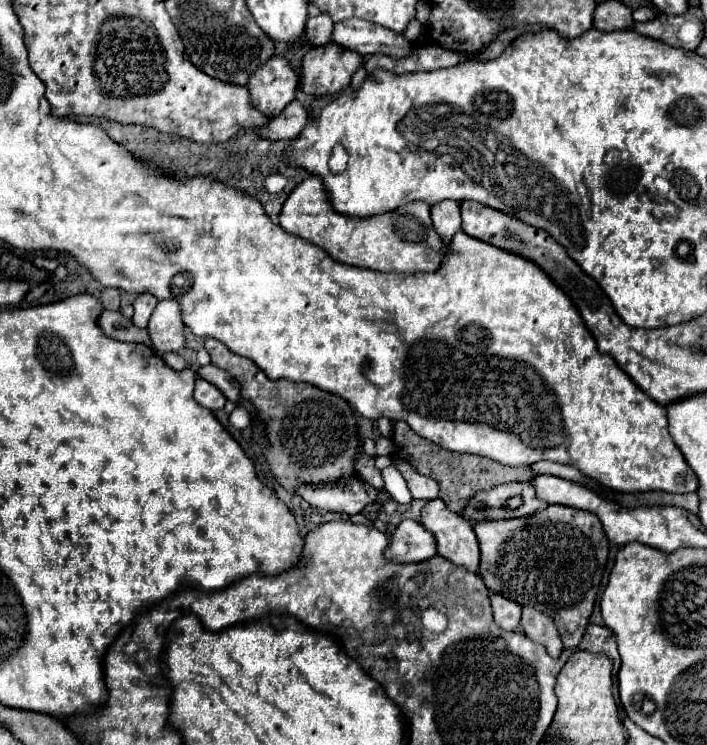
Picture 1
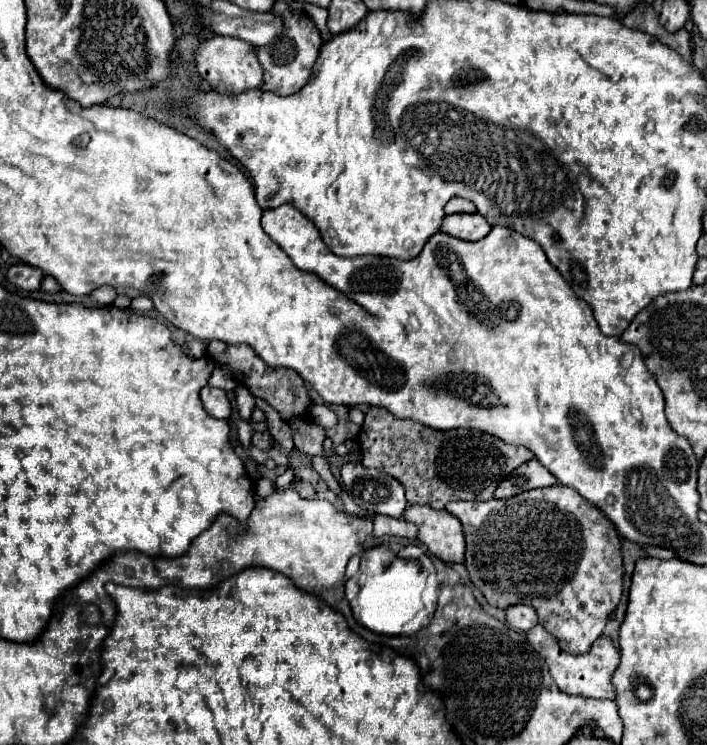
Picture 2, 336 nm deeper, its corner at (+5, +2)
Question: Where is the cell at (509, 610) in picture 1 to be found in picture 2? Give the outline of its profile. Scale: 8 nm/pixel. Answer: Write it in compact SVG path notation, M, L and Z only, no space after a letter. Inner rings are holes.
M512 605L506 609L506 623L518 631L528 631L538 623L538 617L530 605Z

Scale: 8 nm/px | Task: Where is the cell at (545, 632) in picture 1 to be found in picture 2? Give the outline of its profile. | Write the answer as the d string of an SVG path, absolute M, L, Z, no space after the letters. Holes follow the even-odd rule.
M536 625L530 631L526 631L526 639L544 657L554 683L562 691L566 691L570 695L584 695L584 697L596 697L596 699L614 699L614 689L610 685L610 675L614 673L614 667L618 665L618 649L610 641L610 637L600 635L592 643L590 651L580 653L580 655L570 655L570 653L562 651L558 641L542 625Z

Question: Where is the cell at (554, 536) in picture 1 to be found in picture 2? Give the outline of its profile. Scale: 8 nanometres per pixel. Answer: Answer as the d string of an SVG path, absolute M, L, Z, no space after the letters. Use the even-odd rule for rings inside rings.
M554 485L554 487L546 487L546 489L534 489L534 491L526 491L522 495L510 497L510 499L490 499L490 501L454 501L450 503L450 507L446 507L448 513L452 513L454 517L460 519L462 527L464 527L464 535L466 535L466 569L470 575L472 585L486 597L486 601L494 607L506 609L510 605L532 605L538 613L538 623L558 639L560 647L572 655L584 653L588 651L588 647L602 635L604 625L608 623L610 613L616 609L620 595L622 595L622 575L624 575L624 565L622 565L622 555L620 555L620 535L616 531L616 527L604 517L604 513L600 509L596 509L592 503L588 503L586 499L582 499L582 495L578 495L578 491L566 487L566 485Z

